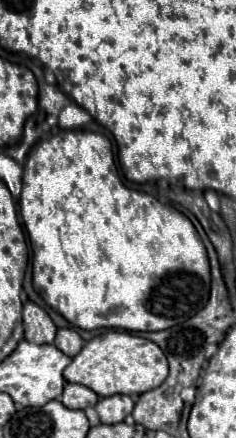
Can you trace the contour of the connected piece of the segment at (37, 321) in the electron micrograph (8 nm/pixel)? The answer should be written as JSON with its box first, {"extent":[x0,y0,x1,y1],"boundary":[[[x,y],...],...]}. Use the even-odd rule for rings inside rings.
{"extent":[23,301,57,343],"boundary":[[[27,301],[23,307],[23,329],[25,329],[25,341],[29,343],[53,343],[57,327],[51,321],[51,317],[35,303]]]}

